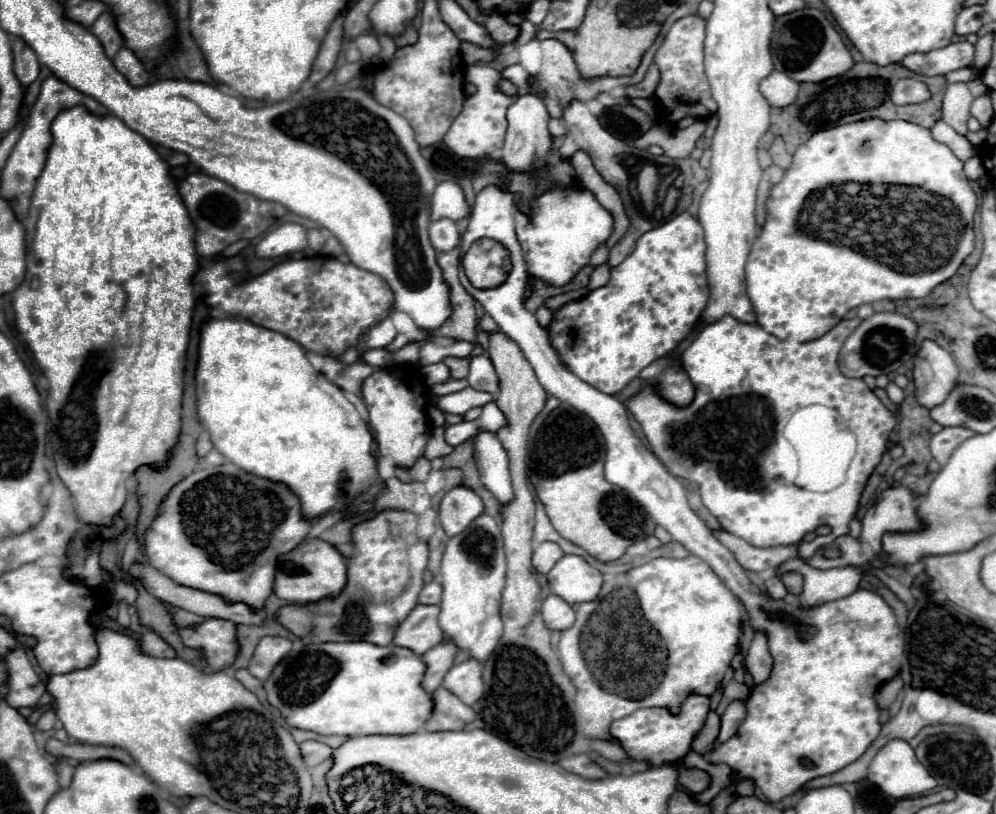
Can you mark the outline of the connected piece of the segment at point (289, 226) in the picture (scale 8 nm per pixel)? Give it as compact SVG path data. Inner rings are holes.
M283 223L269 231L255 247L257 257L275 259L303 251L307 247L307 229L299 223Z

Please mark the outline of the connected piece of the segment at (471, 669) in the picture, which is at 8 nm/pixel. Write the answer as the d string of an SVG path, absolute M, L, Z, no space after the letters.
M467 659L459 665L453 665L447 671L447 675L443 679L443 687L453 691L453 695L457 695L463 703L473 705L483 695L481 673L483 673L481 663L475 659Z

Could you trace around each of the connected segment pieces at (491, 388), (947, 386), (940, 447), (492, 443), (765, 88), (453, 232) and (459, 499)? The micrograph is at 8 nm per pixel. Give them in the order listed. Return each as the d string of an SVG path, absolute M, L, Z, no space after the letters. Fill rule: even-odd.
M479 355L479 357L471 359L471 371L469 371L467 381L473 389L479 389L479 391L489 391L489 393L499 391L499 379L497 379L495 367L487 355Z
M923 341L919 347L919 353L915 355L915 369L913 369L913 381L915 381L915 395L919 405L925 409L933 409L941 405L949 391L957 385L959 369L953 361L953 357L941 349L935 341Z
M945 427L943 431L939 431L937 435L931 437L931 453L939 461L939 465L945 465L949 461L951 453L955 451L955 447L959 447L965 439L969 439L973 435L975 433L967 427Z
M479 433L475 443L475 463L479 469L481 483L487 491L501 503L513 501L513 487L509 477L509 463L505 449L501 447L497 435L493 433Z
M773 71L759 83L759 91L773 107L787 107L795 101L799 83L789 79L787 75L781 75L781 71Z
M437 219L429 227L431 243L437 251L451 251L453 247L459 245L459 233L457 225L451 219Z
M469 487L451 489L441 499L441 505L439 505L439 521L449 537L461 533L481 513L483 513L483 501Z

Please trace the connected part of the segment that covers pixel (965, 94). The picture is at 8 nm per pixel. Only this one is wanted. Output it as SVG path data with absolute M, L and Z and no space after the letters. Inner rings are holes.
M951 83L943 97L943 121L949 123L957 133L967 135L967 119L973 95L965 83Z

